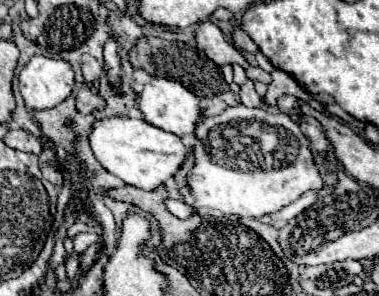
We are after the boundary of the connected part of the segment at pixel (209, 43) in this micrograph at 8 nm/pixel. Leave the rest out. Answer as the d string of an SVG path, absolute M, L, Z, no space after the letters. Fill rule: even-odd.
M203 21L197 29L197 49L203 51L213 63L225 65L225 63L239 63L241 67L249 67L249 61L243 57L241 51L237 51L223 35L223 31L213 21Z

